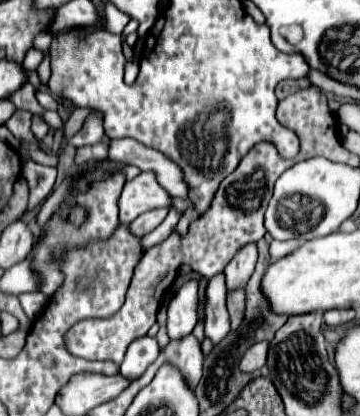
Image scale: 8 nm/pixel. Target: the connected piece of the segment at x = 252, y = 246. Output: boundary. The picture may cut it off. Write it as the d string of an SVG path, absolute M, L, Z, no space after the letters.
M248 243L248 245L240 247L240 251L234 255L234 259L224 269L226 287L240 287L240 283L248 283L248 279L254 271L256 259L258 259L256 243Z

